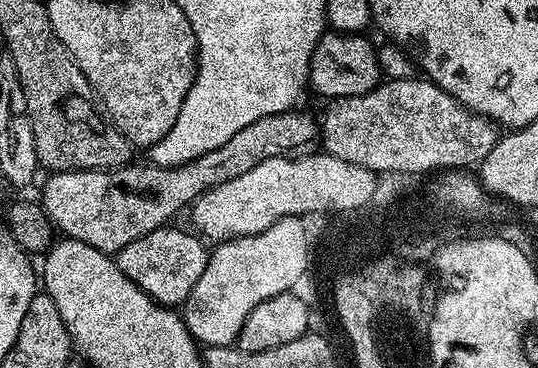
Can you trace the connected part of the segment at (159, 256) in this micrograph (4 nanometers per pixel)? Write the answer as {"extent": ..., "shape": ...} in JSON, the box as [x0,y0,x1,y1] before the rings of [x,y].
{"extent":[116,227,208,307],"shape":[[[159,227],[156,231],[152,231],[128,243],[116,255],[118,269],[124,271],[124,275],[128,275],[132,279],[132,283],[137,285],[149,295],[153,301],[158,301],[162,305],[171,307],[181,306],[189,299],[189,295],[196,285],[196,281],[200,279],[200,275],[204,274],[208,258],[208,249],[205,249],[196,238],[190,233],[185,233],[182,229],[170,229],[171,227]]]}

